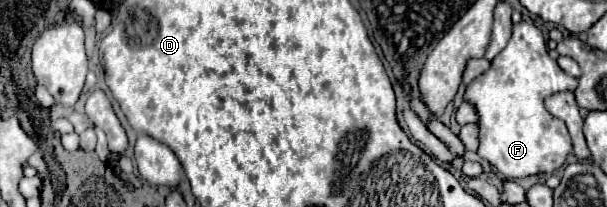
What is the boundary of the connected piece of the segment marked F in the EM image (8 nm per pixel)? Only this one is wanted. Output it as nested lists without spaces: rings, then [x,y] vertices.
[[[513,23],[507,47],[491,61],[487,71],[465,87],[465,101],[477,111],[477,153],[505,179],[553,173],[563,167],[571,151],[571,137],[567,125],[561,119],[555,119],[543,101],[559,91],[573,91],[575,85],[577,79],[563,73],[557,61],[549,57],[543,33],[533,23]]]

